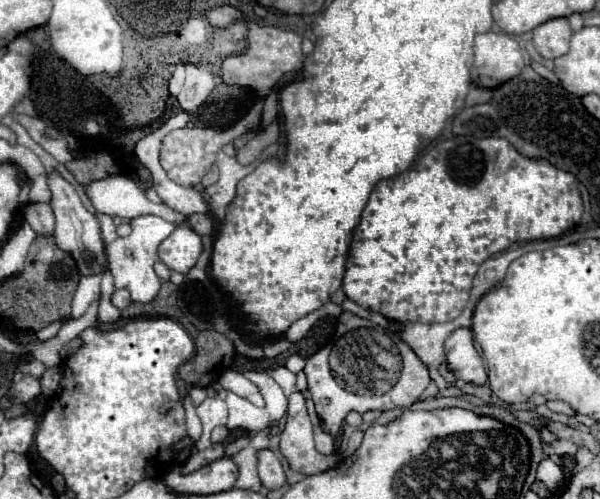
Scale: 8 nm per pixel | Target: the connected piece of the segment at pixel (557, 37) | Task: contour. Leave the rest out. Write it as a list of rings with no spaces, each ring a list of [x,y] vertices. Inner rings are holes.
[[[567,18],[549,20],[533,30],[533,44],[535,44],[537,52],[547,60],[567,54],[569,40],[571,40],[571,30],[569,30]]]

